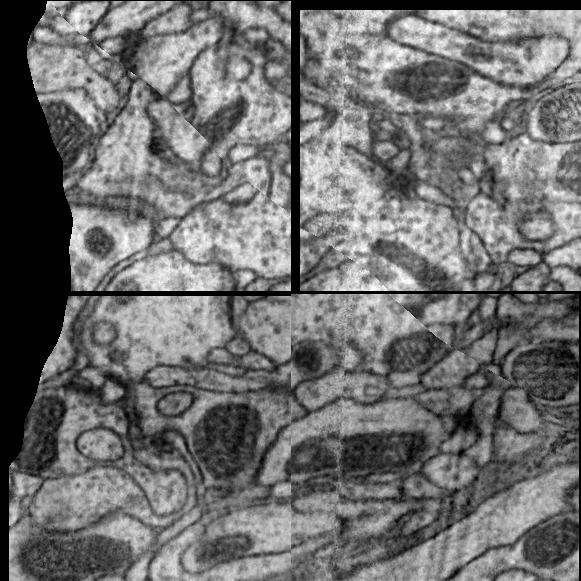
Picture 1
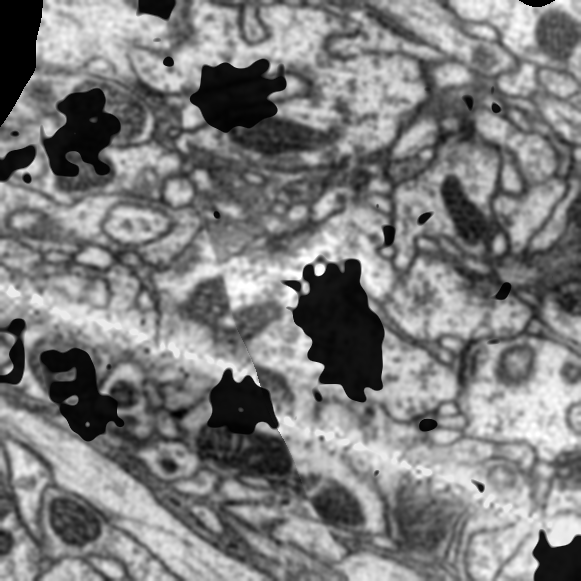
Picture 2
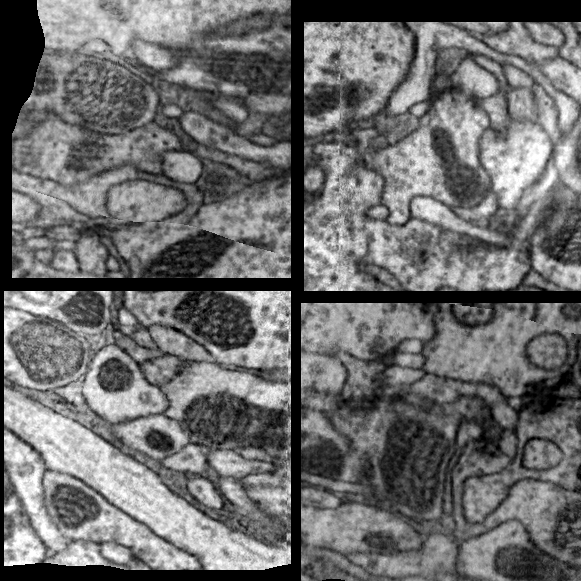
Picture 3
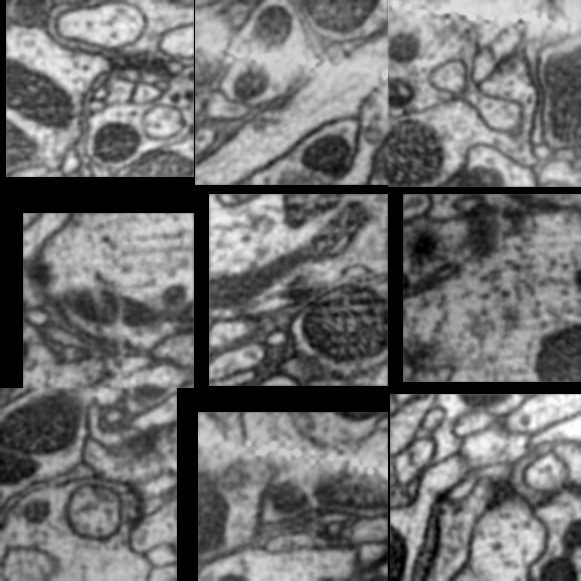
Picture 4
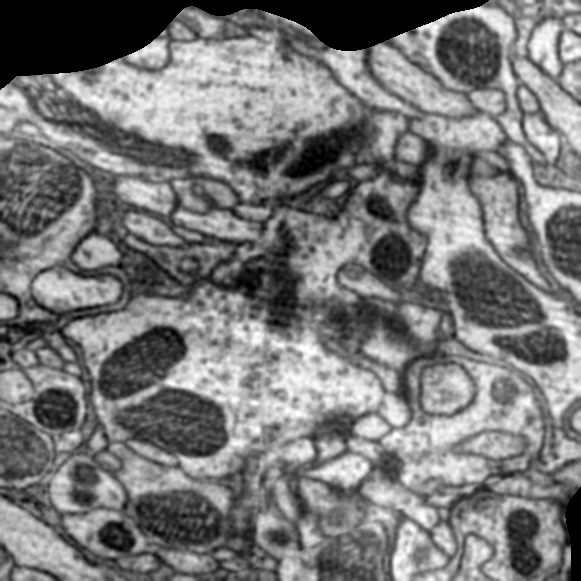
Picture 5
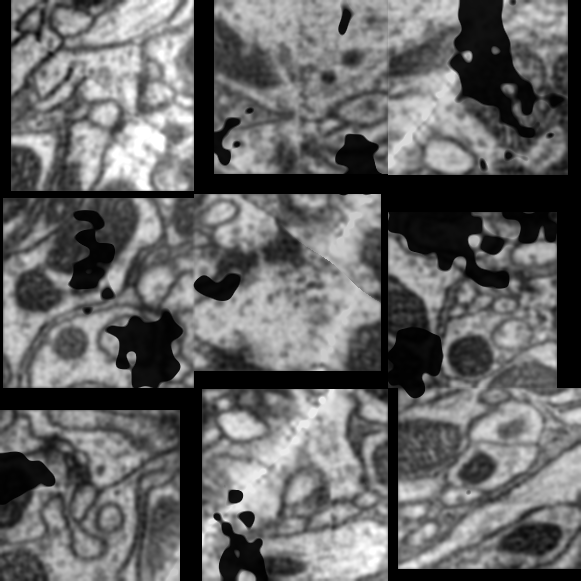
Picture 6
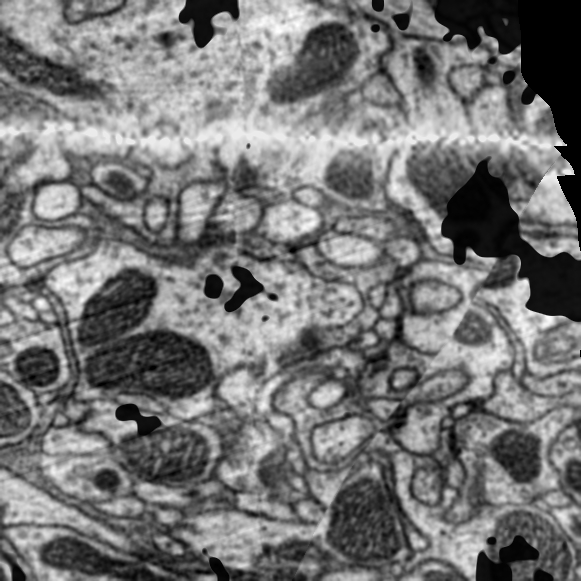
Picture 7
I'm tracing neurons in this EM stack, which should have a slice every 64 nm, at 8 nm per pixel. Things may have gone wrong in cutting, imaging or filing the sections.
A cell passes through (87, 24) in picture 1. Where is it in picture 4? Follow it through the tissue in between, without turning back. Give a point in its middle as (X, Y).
(409, 465)

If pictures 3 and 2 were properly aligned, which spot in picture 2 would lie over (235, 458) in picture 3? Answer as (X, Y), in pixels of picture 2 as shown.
(239, 487)

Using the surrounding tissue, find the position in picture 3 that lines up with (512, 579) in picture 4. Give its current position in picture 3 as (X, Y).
(509, 188)

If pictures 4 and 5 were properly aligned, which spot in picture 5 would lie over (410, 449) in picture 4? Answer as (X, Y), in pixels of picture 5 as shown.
(544, 130)

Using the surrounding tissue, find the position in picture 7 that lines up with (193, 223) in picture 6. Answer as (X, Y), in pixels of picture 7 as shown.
(354, 186)

